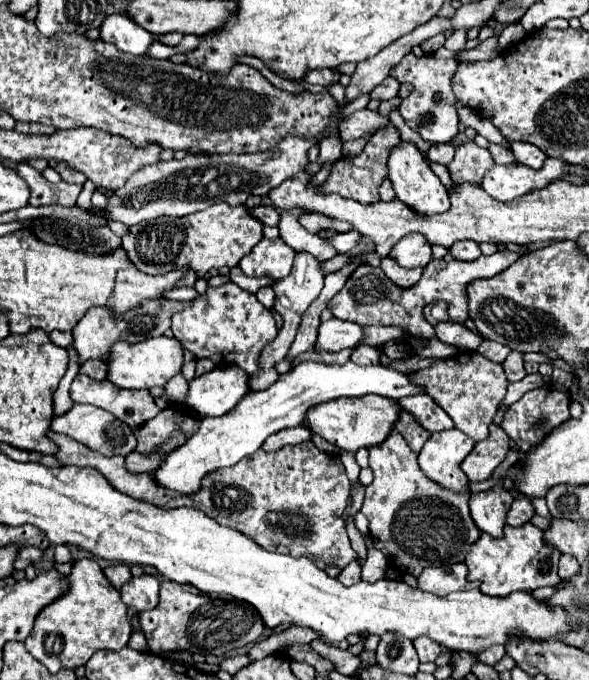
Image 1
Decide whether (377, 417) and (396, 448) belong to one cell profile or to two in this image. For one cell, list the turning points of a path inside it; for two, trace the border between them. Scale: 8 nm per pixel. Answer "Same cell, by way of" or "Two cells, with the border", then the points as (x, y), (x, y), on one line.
Two cells, with the border (368, 448), (374, 447), (375, 445), (381, 445), (383, 441), (387, 440), (387, 437), (389, 437), (389, 435), (393, 432), (393, 429), (396, 428)

